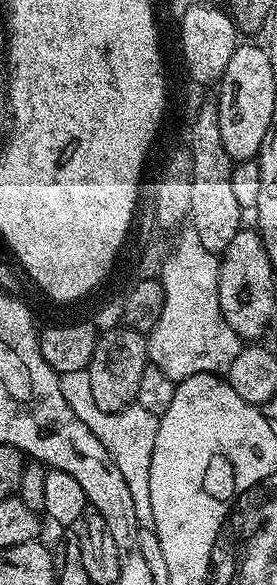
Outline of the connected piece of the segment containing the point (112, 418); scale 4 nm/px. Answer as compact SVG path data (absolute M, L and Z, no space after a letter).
M72 370L59 375L60 394L64 394L64 402L72 406L76 418L100 438L100 446L108 450L112 462L116 462L120 475L124 477L128 491L132 493L132 503L136 509L136 518L139 528L153 528L152 518L152 494L150 493L150 475L152 474L152 450L156 446L156 430L158 429L158 417L148 414L136 402L129 404L127 408L119 412L105 412L96 406L92 398L92 382L87 370Z

